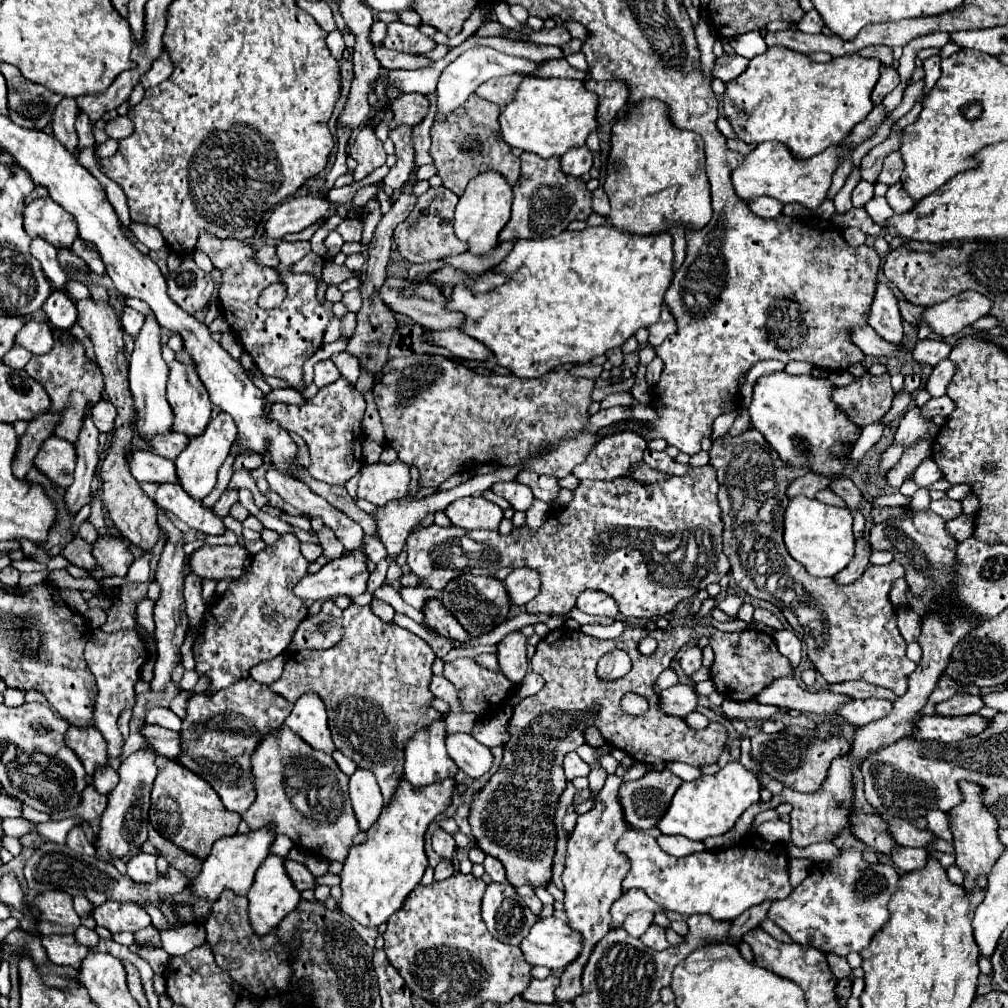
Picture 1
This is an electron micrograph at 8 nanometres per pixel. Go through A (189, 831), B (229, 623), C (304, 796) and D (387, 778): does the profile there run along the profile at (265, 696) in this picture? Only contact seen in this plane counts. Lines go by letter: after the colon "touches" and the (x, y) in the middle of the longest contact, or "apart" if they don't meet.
A: touches (208, 784)
B: touches (225, 686)
C: touches (251, 769)
D: touches (280, 695)

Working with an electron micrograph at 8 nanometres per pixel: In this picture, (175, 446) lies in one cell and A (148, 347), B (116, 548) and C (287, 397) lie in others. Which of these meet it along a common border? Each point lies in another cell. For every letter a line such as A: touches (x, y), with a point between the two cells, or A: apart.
A: touches (157, 434)
B: apart
C: apart

